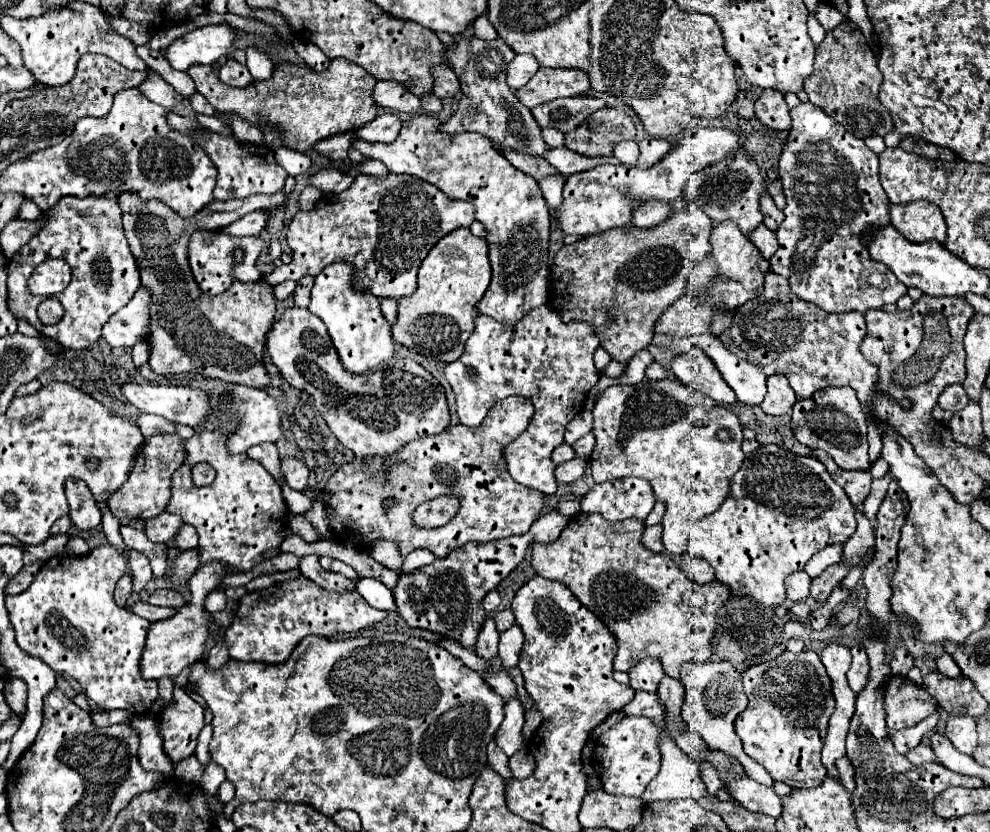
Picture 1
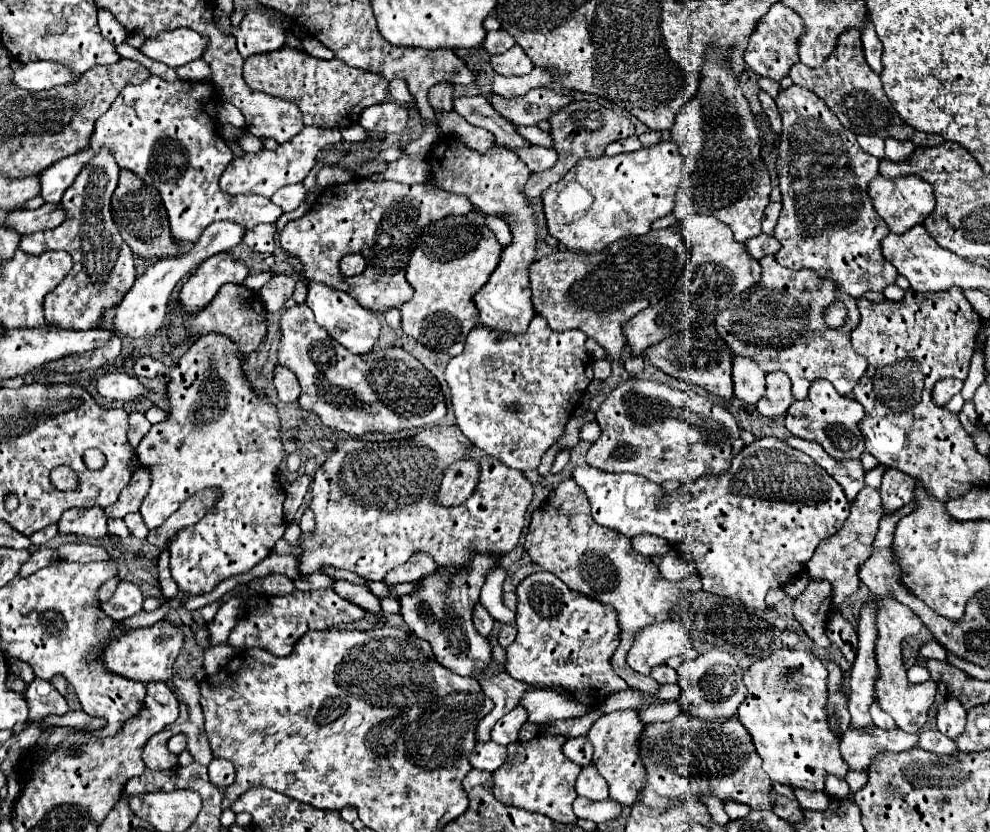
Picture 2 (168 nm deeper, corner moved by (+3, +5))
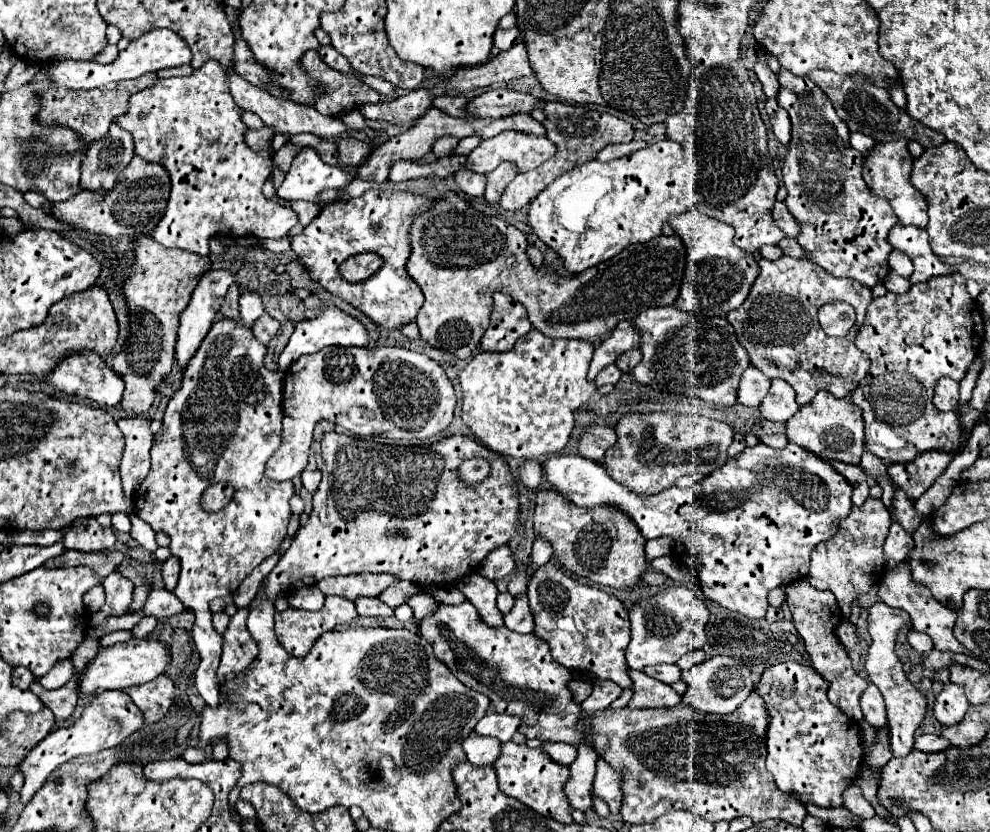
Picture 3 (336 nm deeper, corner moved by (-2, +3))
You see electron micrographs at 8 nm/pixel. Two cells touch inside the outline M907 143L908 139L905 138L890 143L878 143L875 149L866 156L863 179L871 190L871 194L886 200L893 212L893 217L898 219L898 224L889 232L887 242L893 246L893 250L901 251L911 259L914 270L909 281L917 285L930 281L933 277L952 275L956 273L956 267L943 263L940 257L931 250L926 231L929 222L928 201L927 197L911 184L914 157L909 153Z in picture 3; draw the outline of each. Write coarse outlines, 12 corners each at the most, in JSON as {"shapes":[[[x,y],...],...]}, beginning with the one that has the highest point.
{"shapes":[[[905,138],[878,143],[863,179],[898,224],[926,229],[927,197],[911,184]],[[896,224],[887,242],[913,262],[917,285],[956,273],[932,252],[926,229]]]}

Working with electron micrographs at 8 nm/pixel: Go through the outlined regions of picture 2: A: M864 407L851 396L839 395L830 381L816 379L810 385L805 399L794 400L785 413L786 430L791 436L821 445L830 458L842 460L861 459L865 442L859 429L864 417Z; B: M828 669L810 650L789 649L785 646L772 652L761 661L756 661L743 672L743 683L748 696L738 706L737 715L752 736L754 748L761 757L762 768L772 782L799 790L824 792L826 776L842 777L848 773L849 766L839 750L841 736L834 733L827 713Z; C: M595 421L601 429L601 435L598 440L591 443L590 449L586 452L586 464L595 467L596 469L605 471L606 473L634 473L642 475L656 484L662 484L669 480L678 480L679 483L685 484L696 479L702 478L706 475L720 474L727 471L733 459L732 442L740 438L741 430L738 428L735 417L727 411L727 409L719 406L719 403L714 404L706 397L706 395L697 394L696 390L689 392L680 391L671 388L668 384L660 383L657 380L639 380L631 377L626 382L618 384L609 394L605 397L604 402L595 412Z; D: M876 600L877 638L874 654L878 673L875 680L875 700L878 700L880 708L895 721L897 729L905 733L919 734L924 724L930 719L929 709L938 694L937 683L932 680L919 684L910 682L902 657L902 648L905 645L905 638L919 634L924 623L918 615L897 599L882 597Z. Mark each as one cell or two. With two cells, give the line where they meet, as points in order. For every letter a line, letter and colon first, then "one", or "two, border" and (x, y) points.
A: one
B: one
C: one
D: one

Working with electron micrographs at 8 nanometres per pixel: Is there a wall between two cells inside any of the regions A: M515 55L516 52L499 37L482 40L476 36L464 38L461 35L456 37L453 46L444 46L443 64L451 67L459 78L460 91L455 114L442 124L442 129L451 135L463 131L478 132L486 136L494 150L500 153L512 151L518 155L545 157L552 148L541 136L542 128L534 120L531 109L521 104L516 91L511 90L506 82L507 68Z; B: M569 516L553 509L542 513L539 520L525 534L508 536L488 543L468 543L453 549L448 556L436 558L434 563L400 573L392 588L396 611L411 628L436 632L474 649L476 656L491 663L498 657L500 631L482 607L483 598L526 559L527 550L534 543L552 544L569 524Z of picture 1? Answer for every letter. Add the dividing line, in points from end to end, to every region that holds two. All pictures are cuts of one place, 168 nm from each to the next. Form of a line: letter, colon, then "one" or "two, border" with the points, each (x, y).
A: one
B: two, border (487, 615), (476, 635), (474, 648)

